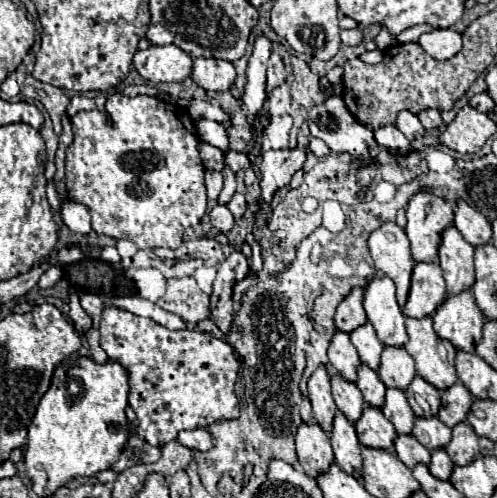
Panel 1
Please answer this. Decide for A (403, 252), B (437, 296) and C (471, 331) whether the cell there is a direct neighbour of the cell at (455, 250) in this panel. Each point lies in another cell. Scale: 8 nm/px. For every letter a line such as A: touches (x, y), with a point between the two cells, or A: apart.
A: apart
B: touches (443, 278)
C: touches (459, 292)

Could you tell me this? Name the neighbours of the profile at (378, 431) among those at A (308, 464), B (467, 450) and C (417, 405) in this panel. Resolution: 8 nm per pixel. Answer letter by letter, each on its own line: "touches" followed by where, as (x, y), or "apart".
A: apart
B: apart
C: apart

